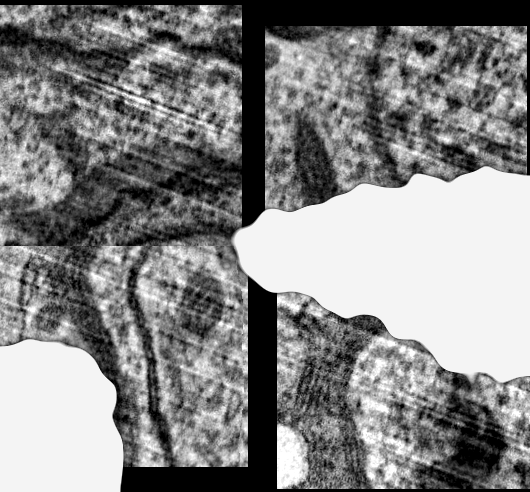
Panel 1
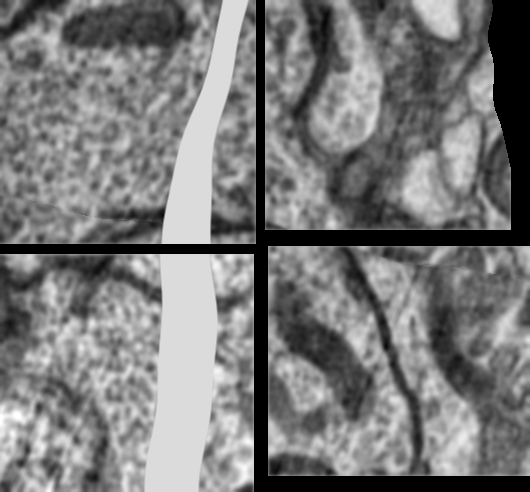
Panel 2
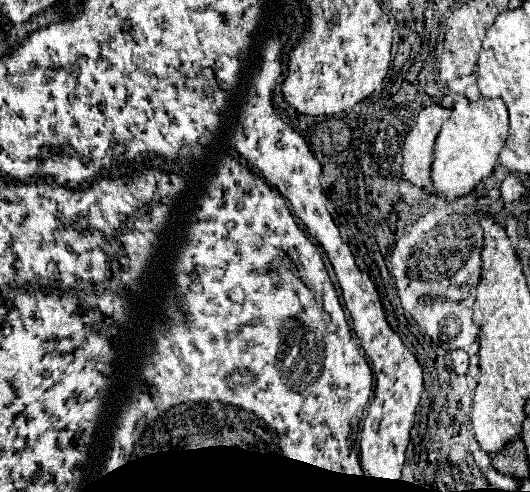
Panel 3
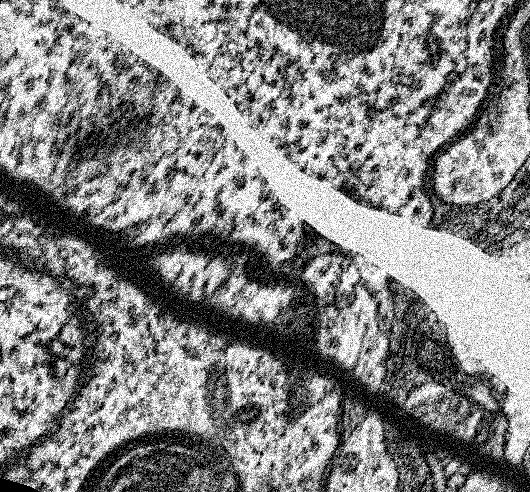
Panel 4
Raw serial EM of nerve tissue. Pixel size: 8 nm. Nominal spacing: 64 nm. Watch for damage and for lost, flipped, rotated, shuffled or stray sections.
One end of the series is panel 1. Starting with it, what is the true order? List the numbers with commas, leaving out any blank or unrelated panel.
1, 3, 2, 4

